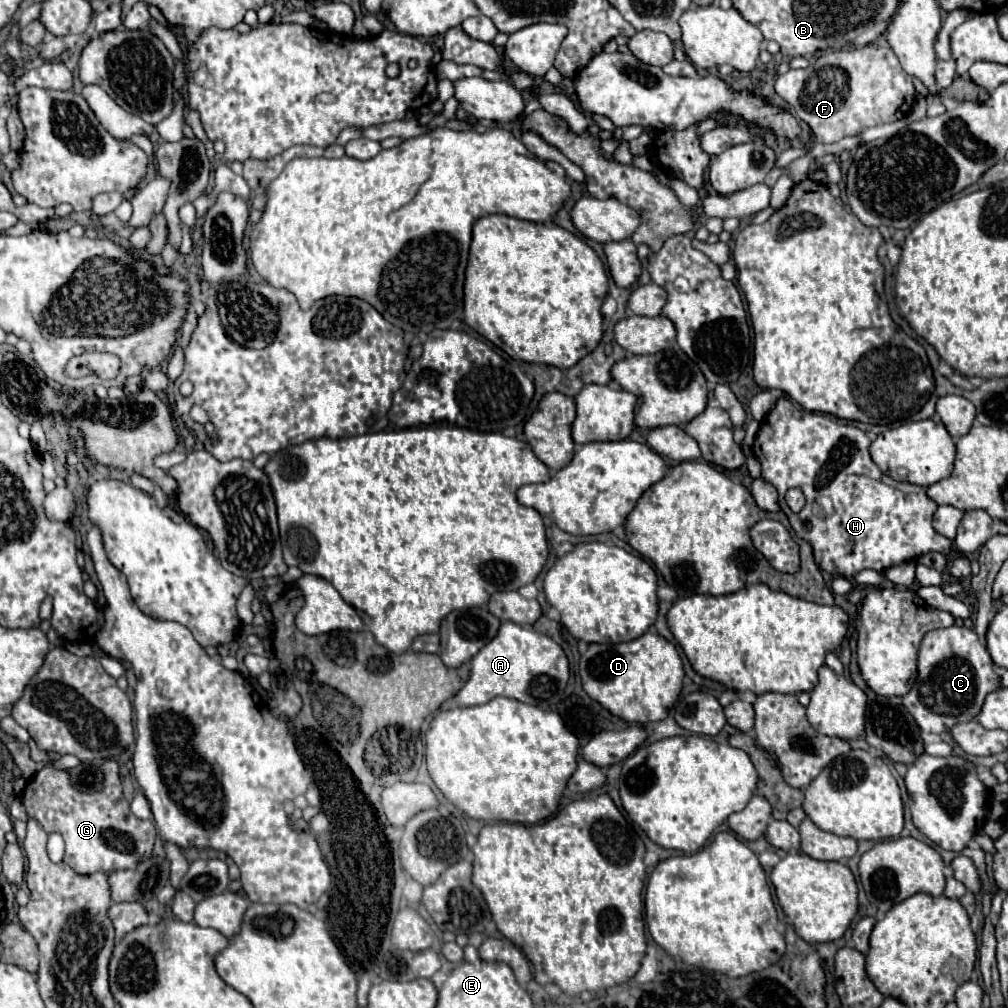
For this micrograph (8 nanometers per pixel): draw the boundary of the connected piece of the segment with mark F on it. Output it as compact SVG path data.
M879 45L823 53L807 69L789 69L779 75L775 93L797 111L797 117L811 127L815 139L821 143L835 143L867 127L899 121L915 101L911 75L903 71L889 47Z

